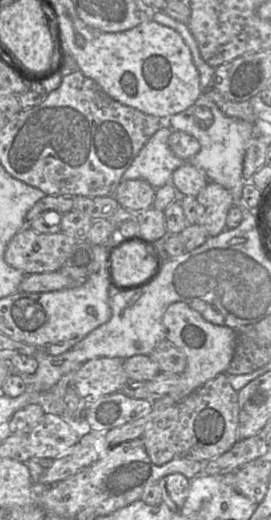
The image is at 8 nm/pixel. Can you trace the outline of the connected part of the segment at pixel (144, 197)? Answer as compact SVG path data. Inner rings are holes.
M122 180L115 190L114 198L120 206L140 213L153 207L155 192L156 189L145 180Z

